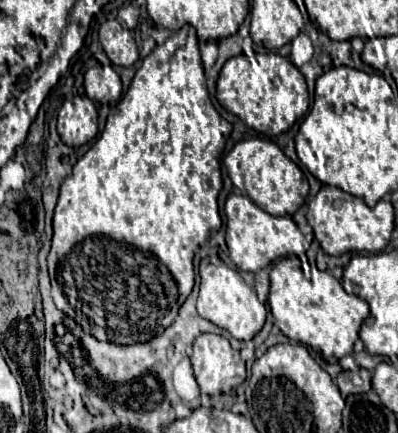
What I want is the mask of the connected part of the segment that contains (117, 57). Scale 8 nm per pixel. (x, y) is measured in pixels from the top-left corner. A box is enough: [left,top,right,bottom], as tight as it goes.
[99,21,139,67]

